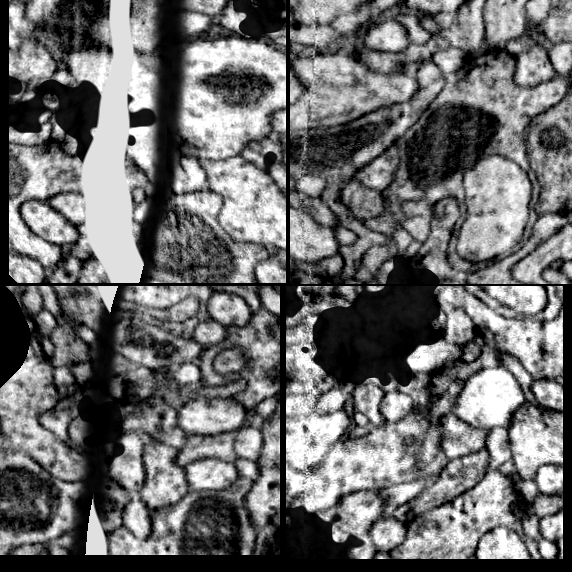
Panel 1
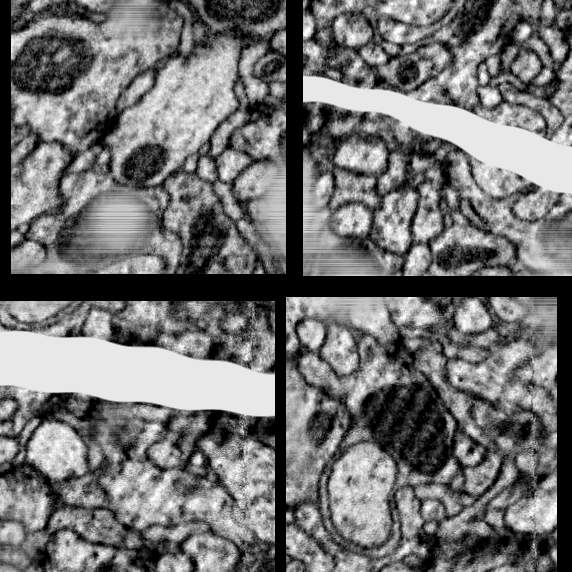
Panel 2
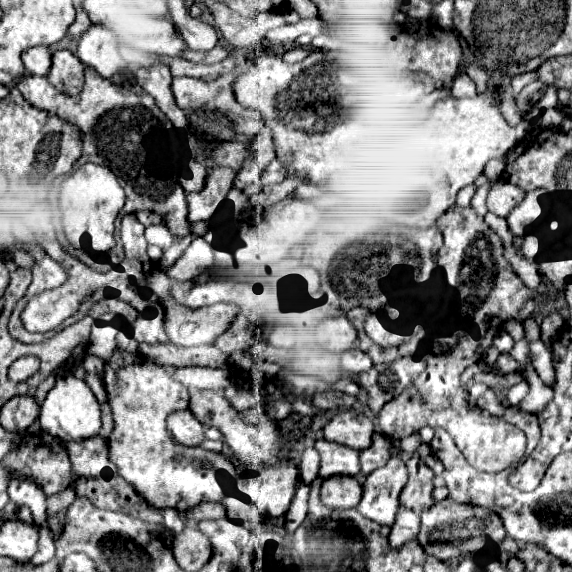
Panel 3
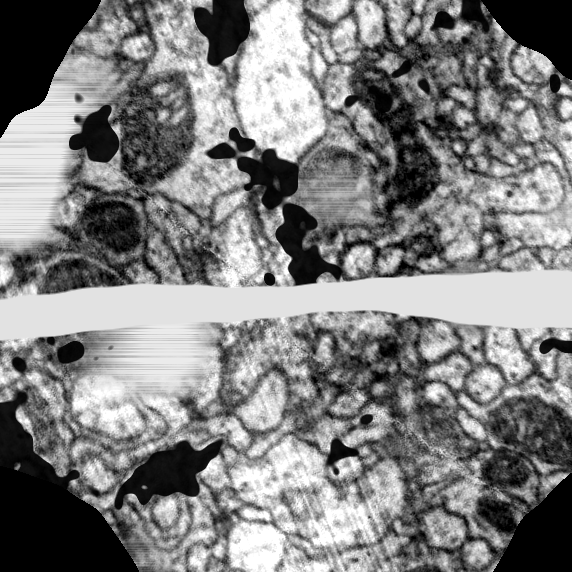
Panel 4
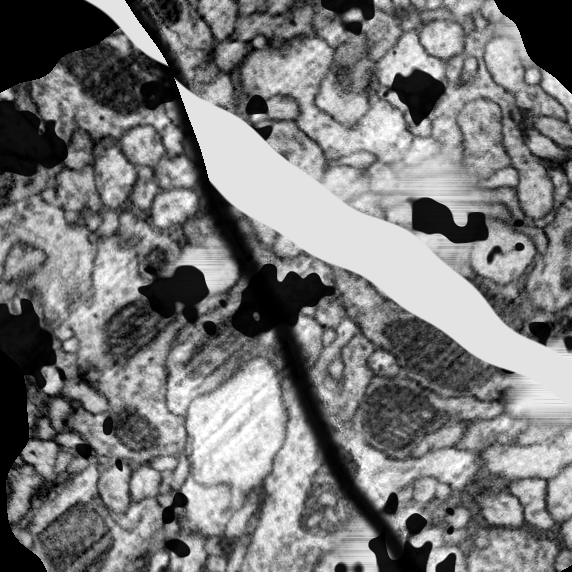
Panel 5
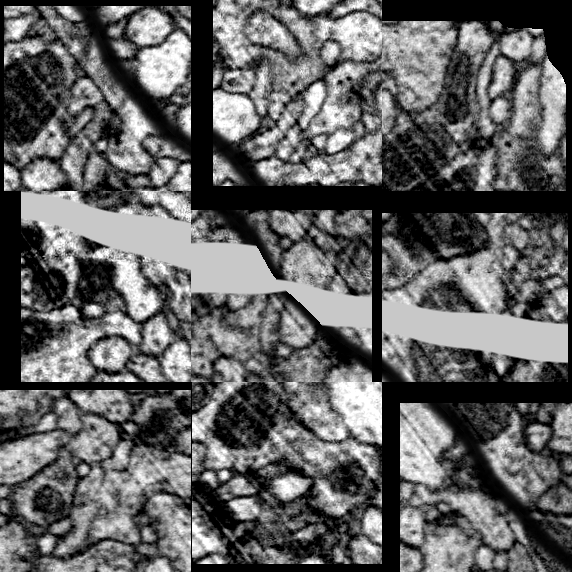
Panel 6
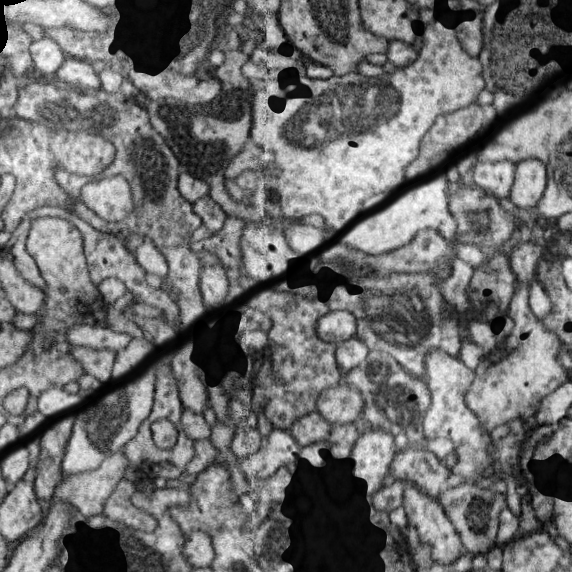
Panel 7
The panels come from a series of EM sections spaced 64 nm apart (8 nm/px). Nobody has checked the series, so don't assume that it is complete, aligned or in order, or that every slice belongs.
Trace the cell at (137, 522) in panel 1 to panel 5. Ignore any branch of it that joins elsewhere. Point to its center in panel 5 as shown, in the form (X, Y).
(77, 154)

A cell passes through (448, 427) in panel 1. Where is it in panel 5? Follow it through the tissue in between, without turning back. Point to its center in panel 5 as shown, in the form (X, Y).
(381, 30)

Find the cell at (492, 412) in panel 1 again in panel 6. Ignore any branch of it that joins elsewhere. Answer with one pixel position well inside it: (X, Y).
(162, 69)

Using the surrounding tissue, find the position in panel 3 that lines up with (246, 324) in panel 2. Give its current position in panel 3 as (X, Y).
(252, 339)

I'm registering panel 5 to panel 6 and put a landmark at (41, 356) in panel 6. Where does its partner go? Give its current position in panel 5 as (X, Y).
(97, 92)

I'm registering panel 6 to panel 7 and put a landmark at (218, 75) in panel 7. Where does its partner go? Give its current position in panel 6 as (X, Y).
(502, 225)

